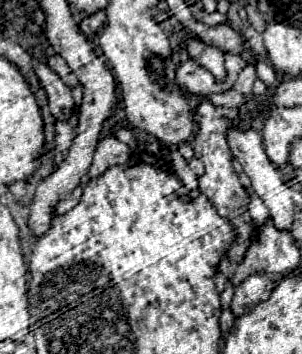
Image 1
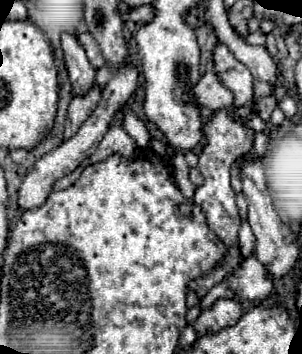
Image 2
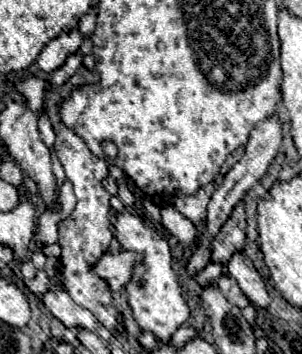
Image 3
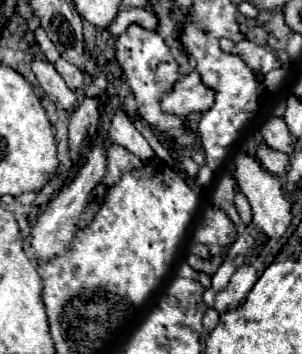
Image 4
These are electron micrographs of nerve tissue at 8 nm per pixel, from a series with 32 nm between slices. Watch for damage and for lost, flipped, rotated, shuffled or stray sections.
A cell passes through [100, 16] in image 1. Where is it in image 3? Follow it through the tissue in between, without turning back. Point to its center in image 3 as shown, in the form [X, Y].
[184, 334]

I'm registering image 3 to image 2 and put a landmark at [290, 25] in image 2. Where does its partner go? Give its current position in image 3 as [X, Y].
[42, 352]

